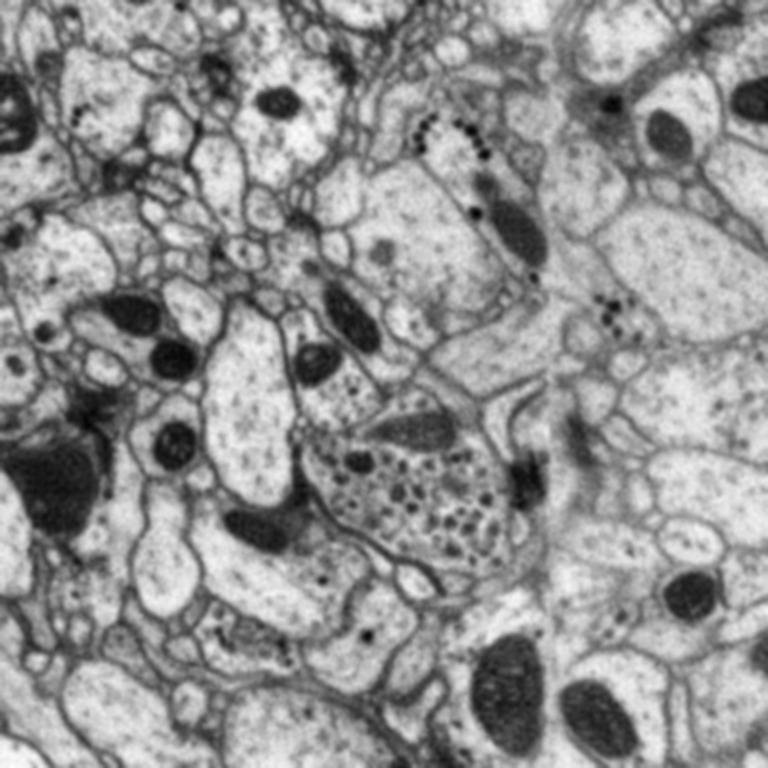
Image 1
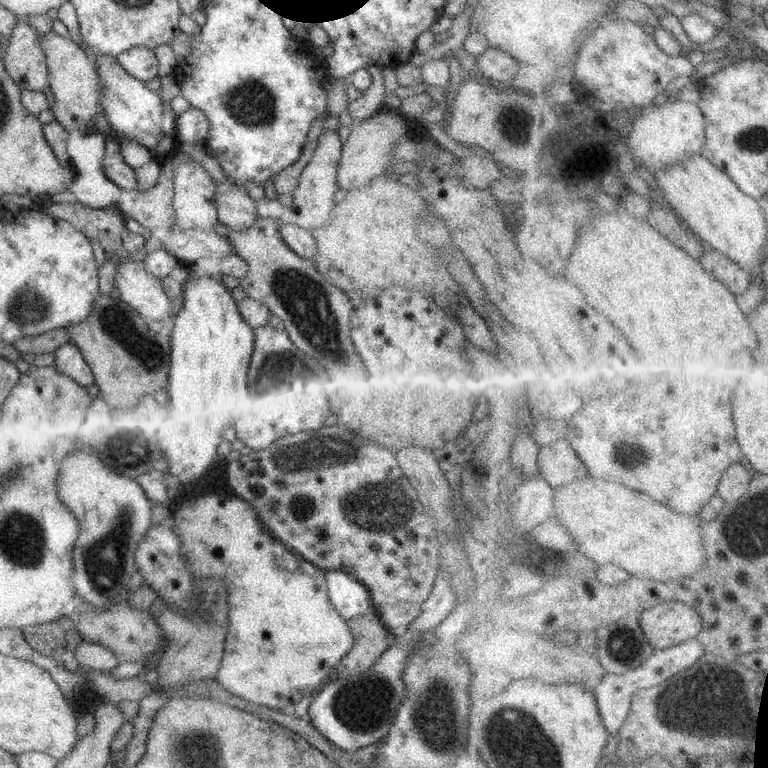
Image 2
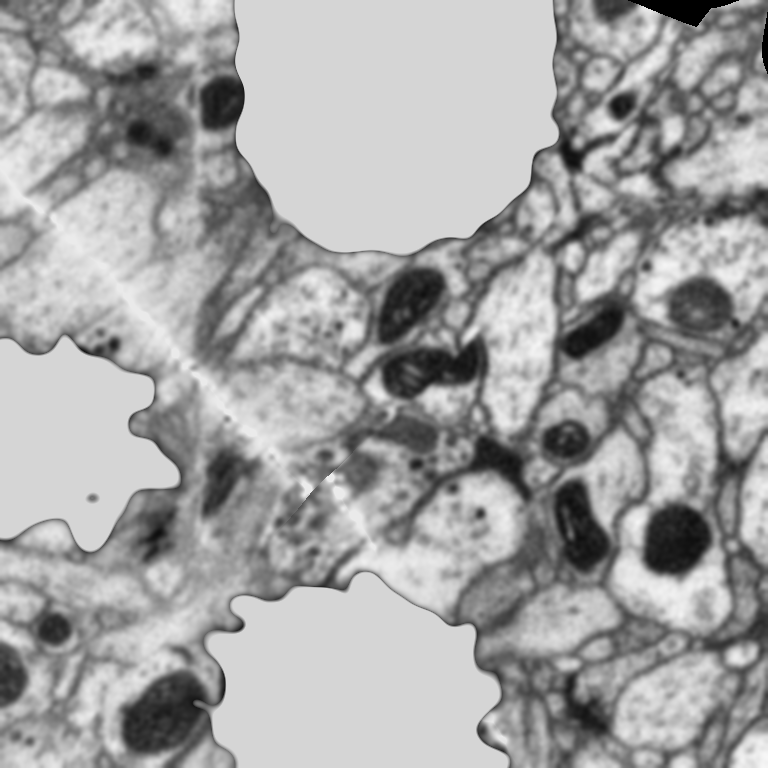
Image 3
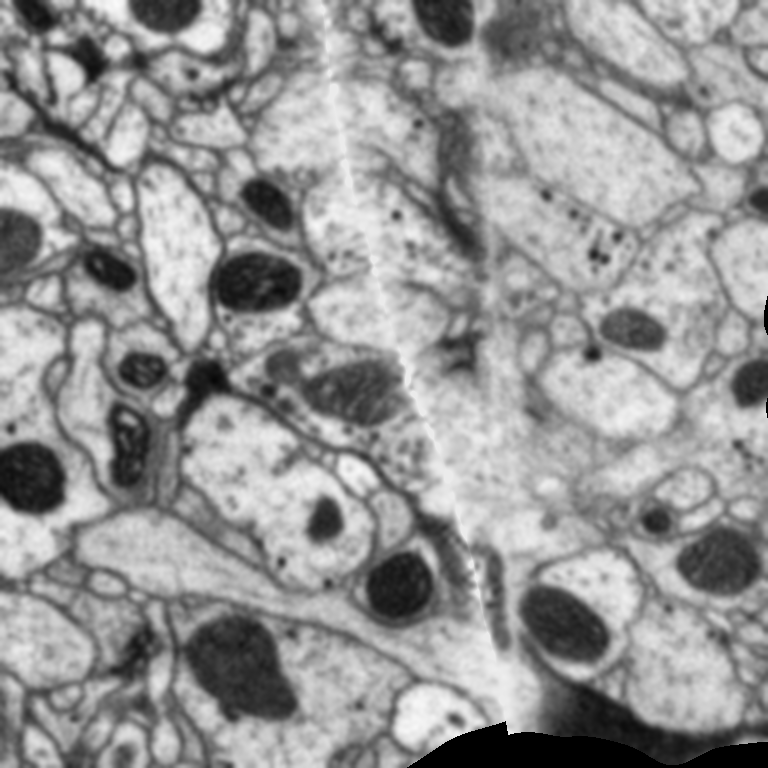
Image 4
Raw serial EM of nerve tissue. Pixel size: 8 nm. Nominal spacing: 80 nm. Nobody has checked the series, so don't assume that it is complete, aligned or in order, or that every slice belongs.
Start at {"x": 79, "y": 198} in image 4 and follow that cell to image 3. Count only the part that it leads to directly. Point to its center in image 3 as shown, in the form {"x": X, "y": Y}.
{"x": 607, "y": 264}

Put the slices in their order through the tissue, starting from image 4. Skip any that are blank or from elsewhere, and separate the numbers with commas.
4, 3, 2, 1

